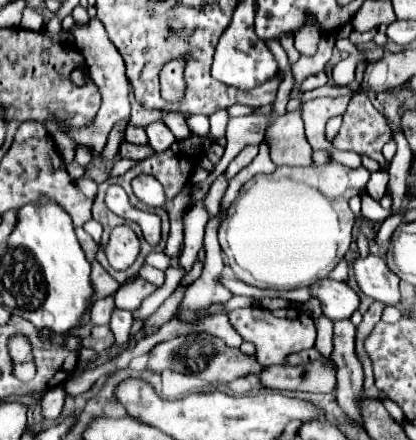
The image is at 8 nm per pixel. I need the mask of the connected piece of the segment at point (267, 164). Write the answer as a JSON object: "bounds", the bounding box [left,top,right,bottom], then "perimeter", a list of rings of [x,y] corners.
{"bounds":[221,143,277,221],"perimeter":[[[261,143],[261,145],[259,145],[259,155],[257,155],[245,169],[241,169],[241,171],[229,181],[229,189],[227,189],[227,193],[225,193],[223,201],[221,201],[221,211],[223,211],[221,221],[225,221],[227,207],[229,207],[229,203],[233,203],[233,199],[237,197],[237,191],[241,189],[241,183],[249,181],[249,179],[251,179],[253,175],[257,175],[257,173],[273,173],[275,169],[277,169],[277,167],[275,167],[275,163],[269,159],[269,149],[267,149],[267,145]]]}

